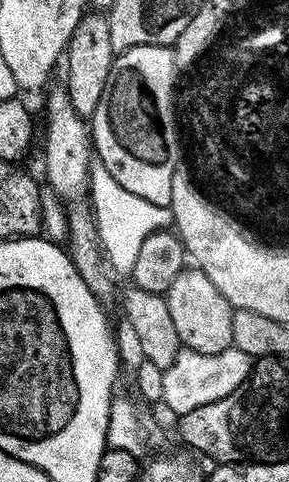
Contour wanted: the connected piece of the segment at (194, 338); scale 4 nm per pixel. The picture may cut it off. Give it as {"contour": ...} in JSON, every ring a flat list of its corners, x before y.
{"contour":[[188,265,177,273,174,281,170,282,166,298,170,317,174,320,174,330,187,350,198,353,222,353,226,348,232,346,232,312,234,308,231,303,226,301,226,297,222,297,222,293,218,293,214,281,210,281,210,277,206,277,206,273,202,273,199,267]]}

